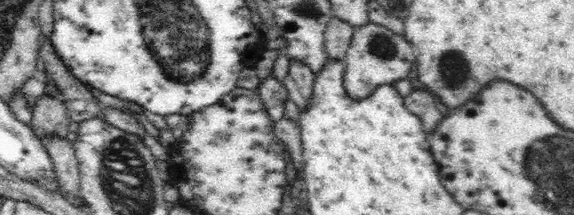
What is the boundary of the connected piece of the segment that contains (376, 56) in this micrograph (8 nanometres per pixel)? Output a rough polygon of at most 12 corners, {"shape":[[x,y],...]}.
{"shape":[[369,22],[354,29],[344,87],[363,100],[407,78],[414,48]]}

